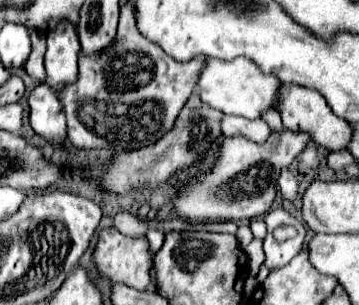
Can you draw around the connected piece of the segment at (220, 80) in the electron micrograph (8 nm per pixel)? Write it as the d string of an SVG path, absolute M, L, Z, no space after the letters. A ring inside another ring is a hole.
M239 57L229 63L219 59L207 59L199 71L195 89L203 101L207 101L213 109L219 109L225 115L241 115L247 119L257 119L263 109L275 105L279 85L281 81L277 77L261 73L253 61Z

